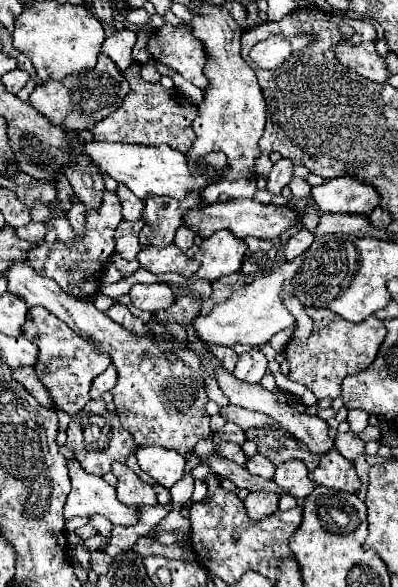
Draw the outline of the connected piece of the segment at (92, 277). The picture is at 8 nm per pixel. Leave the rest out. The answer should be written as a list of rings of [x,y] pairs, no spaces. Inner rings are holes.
[[[103,189],[103,203],[99,205],[99,211],[87,211],[85,219],[85,233],[81,237],[75,237],[71,245],[63,241],[55,243],[41,243],[31,251],[27,263],[43,277],[49,277],[61,285],[61,289],[75,299],[93,299],[101,285],[103,285],[103,271],[107,259],[115,253],[115,243],[113,243],[113,231],[115,225],[121,221],[121,207],[119,207],[119,197],[117,191],[107,191]]]

